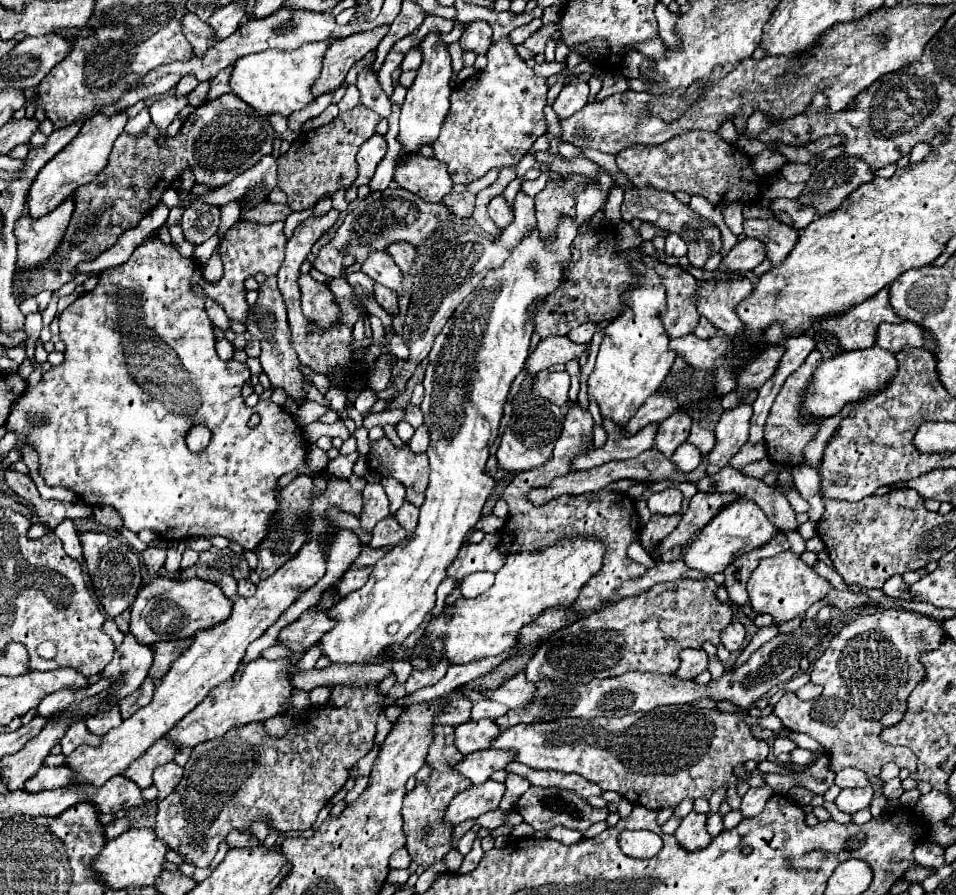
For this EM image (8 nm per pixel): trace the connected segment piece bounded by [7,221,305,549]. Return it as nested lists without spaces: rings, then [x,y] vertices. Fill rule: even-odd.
[[[237,221],[227,235],[223,237],[217,253],[223,261],[223,277],[217,283],[209,283],[203,277],[203,269],[197,263],[197,259],[193,257],[183,257],[177,251],[175,243],[163,243],[157,235],[149,237],[145,243],[141,243],[135,253],[129,257],[127,263],[113,267],[113,269],[105,269],[99,275],[99,283],[93,291],[85,293],[83,297],[79,297],[77,301],[73,301],[61,315],[59,315],[59,339],[65,343],[65,361],[57,367],[51,367],[45,375],[43,375],[43,383],[35,385],[33,389],[27,391],[27,395],[23,395],[21,399],[17,399],[17,403],[11,409],[9,421],[7,421],[7,429],[15,429],[19,433],[17,439],[17,449],[23,441],[31,441],[37,447],[39,453],[39,473],[45,479],[47,485],[51,487],[67,487],[71,489],[75,495],[79,495],[85,503],[89,505],[111,505],[117,509],[117,513],[123,519],[123,525],[133,531],[139,533],[141,529],[151,529],[157,531],[163,539],[189,539],[189,537],[201,537],[201,535],[223,535],[227,539],[237,541],[241,547],[245,549],[255,549],[257,543],[261,541],[261,531],[265,531],[265,519],[269,519],[269,515],[273,513],[273,507],[277,507],[277,479],[283,473],[289,473],[293,469],[303,469],[303,453],[305,453],[305,445],[303,445],[303,431],[299,429],[299,425],[295,423],[295,419],[291,417],[291,413],[283,411],[283,407],[275,405],[273,401],[259,401],[253,409],[249,409],[243,403],[241,397],[241,387],[250,379],[251,373],[245,363],[238,361],[221,361],[217,357],[215,351],[215,333],[213,333],[213,323],[209,321],[209,315],[205,311],[205,303],[201,297],[191,293],[191,283],[199,283],[207,295],[217,301],[230,320],[245,323],[249,316],[249,303],[245,299],[245,287],[243,281],[247,277],[253,277],[257,273],[265,276],[276,275],[283,263],[285,257],[285,235],[283,235],[283,223],[271,223],[271,225],[261,225],[261,223],[253,223],[253,221]],[[253,413],[257,413],[261,417],[261,423],[257,427],[249,427],[249,419],[253,417]],[[195,425],[205,425],[211,429],[213,437],[211,443],[205,451],[201,453],[193,453],[187,449],[185,445],[185,435],[191,427]]]

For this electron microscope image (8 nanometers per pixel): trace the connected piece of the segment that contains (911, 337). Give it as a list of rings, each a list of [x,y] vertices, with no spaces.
[[[903,321],[899,325],[881,323],[877,329],[875,345],[883,347],[891,353],[899,353],[905,347],[921,347],[923,335],[921,335],[921,329],[911,321]]]

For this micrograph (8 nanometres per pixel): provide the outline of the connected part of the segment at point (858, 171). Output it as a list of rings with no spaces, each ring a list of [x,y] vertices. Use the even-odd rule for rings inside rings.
[[[841,155],[841,157],[837,157],[837,159],[825,159],[825,161],[819,161],[819,163],[813,167],[809,179],[805,181],[805,189],[803,189],[803,193],[797,197],[797,201],[803,203],[803,205],[811,205],[811,207],[817,211],[817,215],[823,217],[823,215],[827,215],[827,213],[839,209],[841,203],[843,203],[857,187],[861,187],[863,183],[867,183],[867,181],[873,179],[873,177],[875,177],[873,171],[869,171],[869,165],[867,165],[863,159],[853,159],[853,157],[845,157],[845,155]]]

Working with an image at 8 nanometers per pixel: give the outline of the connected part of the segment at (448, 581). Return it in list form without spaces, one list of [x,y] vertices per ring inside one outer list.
[[[447,577],[445,578],[437,588],[436,592],[436,603],[435,607],[432,609],[432,614],[439,615],[443,610],[444,606],[446,605],[446,598],[447,596],[455,589],[455,582],[454,578]]]

